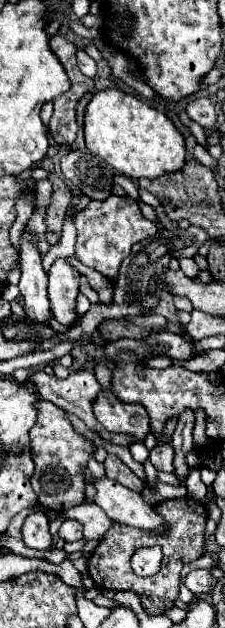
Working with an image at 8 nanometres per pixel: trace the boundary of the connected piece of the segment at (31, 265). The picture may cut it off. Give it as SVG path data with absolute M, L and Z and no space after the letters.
M20 237L22 245L22 277L20 277L20 295L24 299L24 313L26 317L48 325L52 319L46 287L48 287L48 275L42 271L42 257L36 251L34 245L26 243L24 237Z

